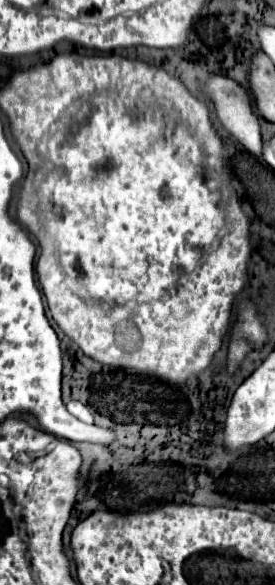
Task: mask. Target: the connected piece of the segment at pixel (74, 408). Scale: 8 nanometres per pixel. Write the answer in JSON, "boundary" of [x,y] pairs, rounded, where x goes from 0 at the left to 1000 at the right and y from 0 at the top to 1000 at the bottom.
{"boundary":[[[251,685],[251,689],[244,689],[244,703],[251,703],[265,713],[280,713],[287,720],[302,720],[302,723],[338,723],[331,703],[324,703],[302,689],[287,689],[287,685]]]}

